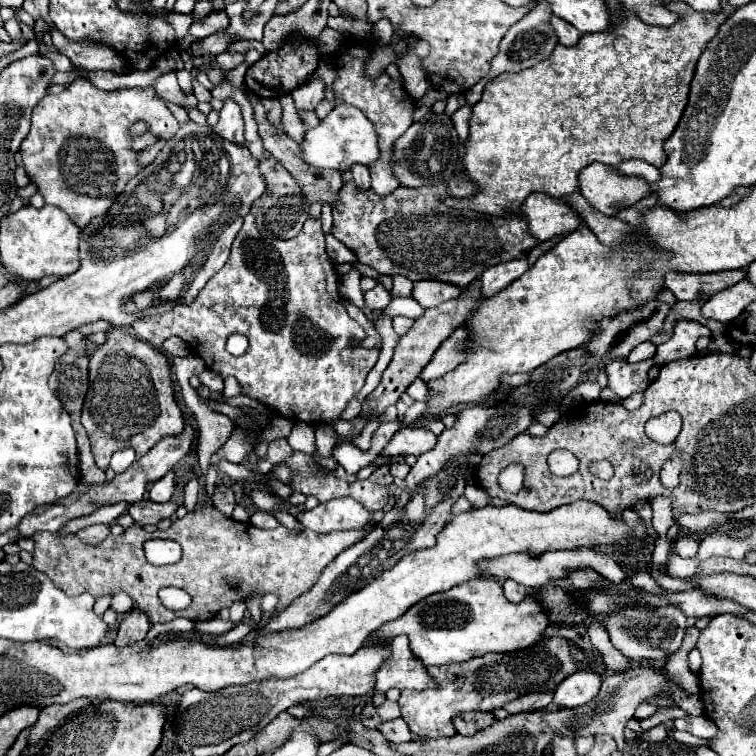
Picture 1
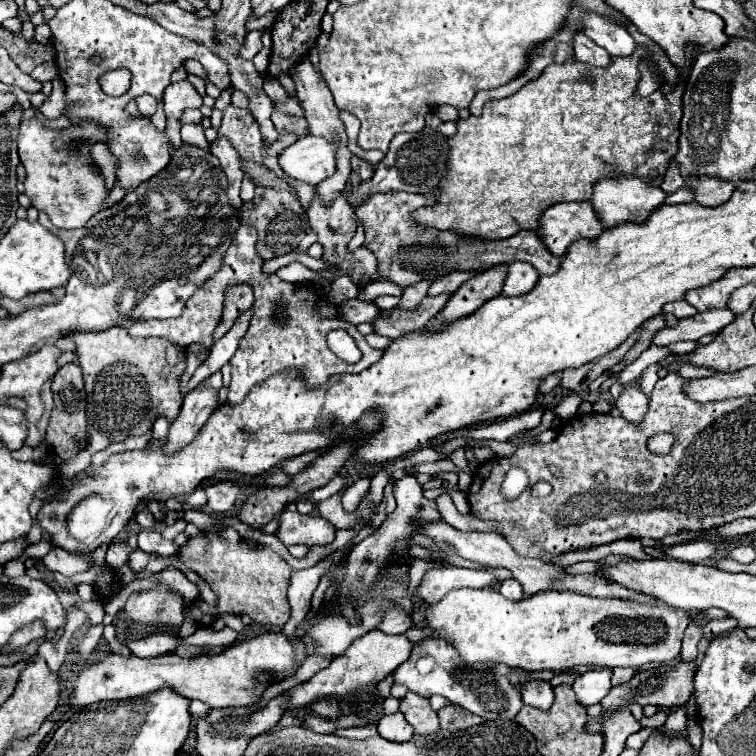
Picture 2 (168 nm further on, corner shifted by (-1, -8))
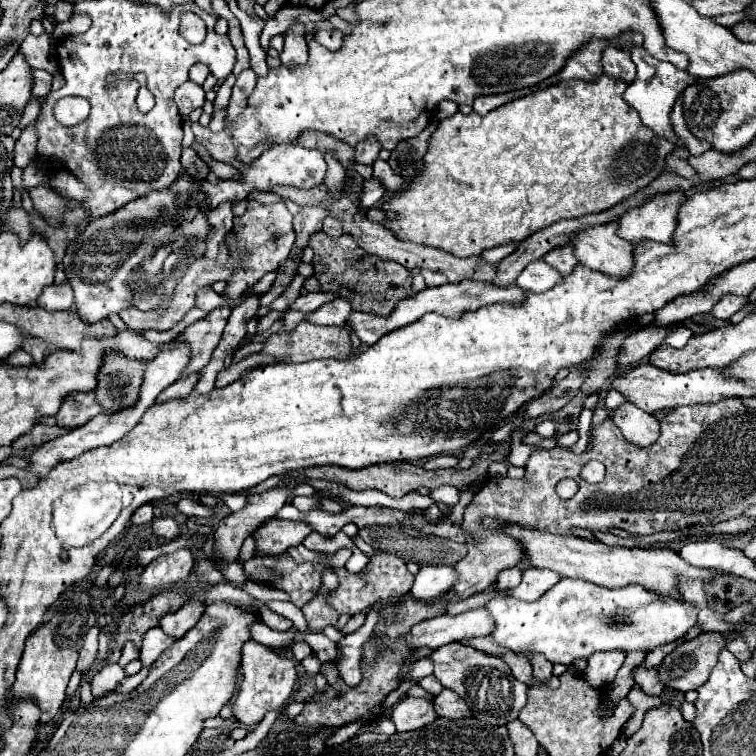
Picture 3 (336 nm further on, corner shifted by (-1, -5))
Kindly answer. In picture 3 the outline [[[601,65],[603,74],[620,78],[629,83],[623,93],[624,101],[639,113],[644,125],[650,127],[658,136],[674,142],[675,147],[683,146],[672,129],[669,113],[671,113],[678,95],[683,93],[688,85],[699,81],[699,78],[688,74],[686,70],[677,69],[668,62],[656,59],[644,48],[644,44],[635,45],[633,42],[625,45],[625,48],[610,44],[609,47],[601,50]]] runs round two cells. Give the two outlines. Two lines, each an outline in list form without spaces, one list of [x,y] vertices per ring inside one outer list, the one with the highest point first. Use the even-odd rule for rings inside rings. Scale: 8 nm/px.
[[[629,42],[625,45],[625,50],[636,66],[637,72],[633,81],[628,84],[628,88],[623,93],[624,101],[639,113],[644,125],[650,127],[654,133],[674,142],[675,147],[683,146],[672,129],[669,113],[671,113],[678,95],[683,93],[688,85],[699,81],[699,78],[688,74],[686,70],[677,69],[668,62],[656,59],[644,48],[644,44],[635,45],[635,43]]]
[[[613,44],[601,50],[601,65],[603,74],[620,78],[629,84],[636,76],[637,68],[625,48]]]

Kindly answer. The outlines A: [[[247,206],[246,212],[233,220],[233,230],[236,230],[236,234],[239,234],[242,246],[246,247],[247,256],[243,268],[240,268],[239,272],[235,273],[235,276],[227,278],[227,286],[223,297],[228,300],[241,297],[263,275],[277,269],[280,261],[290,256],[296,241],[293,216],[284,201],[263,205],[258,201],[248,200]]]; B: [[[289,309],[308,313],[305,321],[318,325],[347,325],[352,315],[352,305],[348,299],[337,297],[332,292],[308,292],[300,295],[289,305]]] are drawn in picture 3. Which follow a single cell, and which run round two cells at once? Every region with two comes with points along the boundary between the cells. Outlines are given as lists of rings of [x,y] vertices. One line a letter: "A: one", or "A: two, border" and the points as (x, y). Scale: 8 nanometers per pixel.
A: one
B: two, border (337, 298), (322, 304), (307, 312)

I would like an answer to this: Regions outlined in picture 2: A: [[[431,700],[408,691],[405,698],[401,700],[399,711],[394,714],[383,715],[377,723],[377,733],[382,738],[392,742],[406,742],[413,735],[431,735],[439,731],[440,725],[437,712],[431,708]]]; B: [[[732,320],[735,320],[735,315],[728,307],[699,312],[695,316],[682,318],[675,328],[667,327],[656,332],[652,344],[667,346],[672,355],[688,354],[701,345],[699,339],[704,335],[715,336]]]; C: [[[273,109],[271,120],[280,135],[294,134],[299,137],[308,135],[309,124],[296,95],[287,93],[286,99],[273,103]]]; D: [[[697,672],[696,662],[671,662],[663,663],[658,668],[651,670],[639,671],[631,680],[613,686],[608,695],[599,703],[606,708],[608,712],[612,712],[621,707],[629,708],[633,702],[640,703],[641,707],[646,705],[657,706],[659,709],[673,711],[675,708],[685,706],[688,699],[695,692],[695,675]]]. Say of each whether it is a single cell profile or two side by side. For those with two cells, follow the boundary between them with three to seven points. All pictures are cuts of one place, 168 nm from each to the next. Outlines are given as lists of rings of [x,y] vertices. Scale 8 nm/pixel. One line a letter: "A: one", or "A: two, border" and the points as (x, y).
A: two, border (398, 711), (403, 714), (412, 726), (415, 734)
B: two, border (698, 341), (680, 340), (666, 345)
C: two, border (274, 110), (279, 110), (288, 115), (304, 117)
D: one

